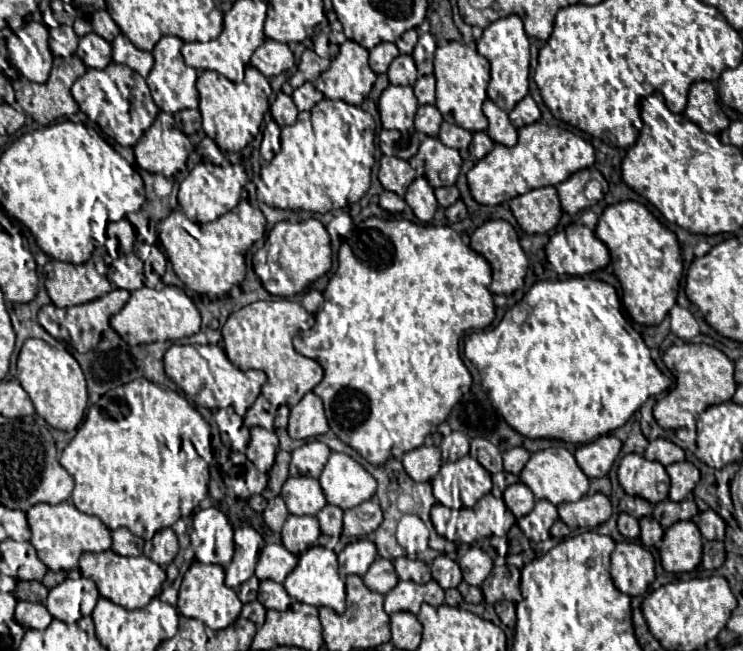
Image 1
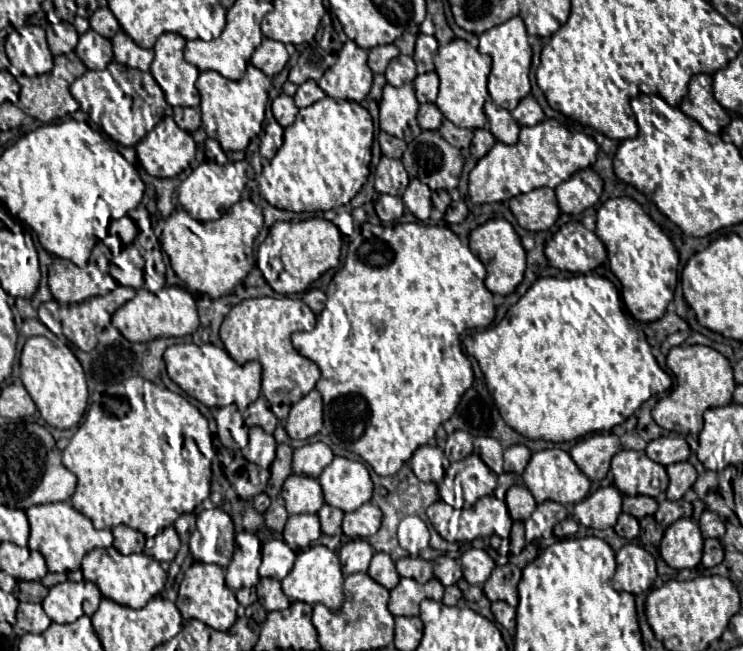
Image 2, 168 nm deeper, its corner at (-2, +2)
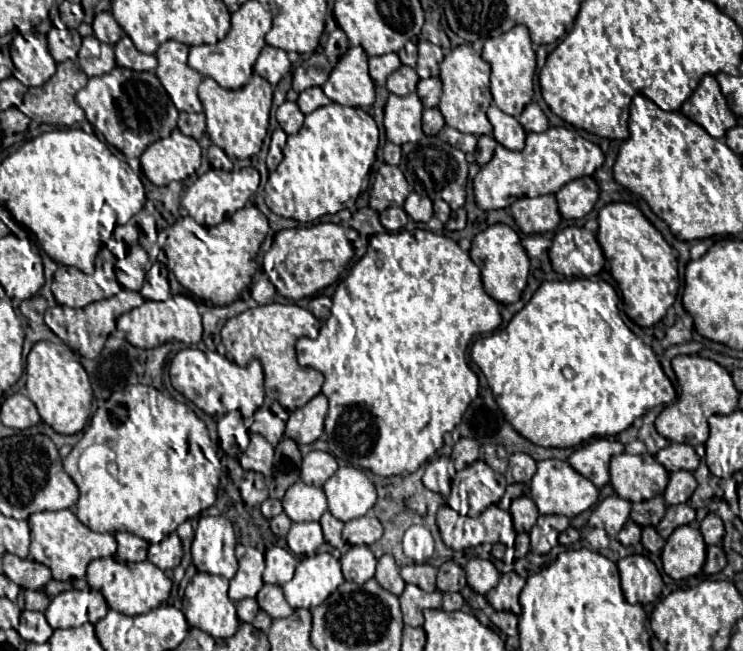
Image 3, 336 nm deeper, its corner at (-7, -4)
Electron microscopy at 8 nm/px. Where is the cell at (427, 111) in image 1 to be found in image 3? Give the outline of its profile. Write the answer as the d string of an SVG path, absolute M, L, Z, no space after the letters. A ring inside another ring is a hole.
M437 107L423 109L423 131L425 135L437 135L445 125L445 119Z

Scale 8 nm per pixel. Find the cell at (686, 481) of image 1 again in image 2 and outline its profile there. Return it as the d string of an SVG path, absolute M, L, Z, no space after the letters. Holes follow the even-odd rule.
M684 461L684 463L674 463L666 467L668 477L670 477L670 485L666 489L666 497L670 501L678 501L696 481L696 469Z

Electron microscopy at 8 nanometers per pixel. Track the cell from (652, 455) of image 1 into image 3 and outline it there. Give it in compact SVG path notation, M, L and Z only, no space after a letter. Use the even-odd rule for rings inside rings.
M669 443L667 447L663 447L655 459L667 469L667 471L695 471L699 465L699 455L695 453L695 449L691 445L681 445L681 443Z

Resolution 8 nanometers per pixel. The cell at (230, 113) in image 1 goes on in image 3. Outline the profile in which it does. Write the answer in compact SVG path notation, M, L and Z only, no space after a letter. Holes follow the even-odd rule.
M253 73L245 87L235 91L223 89L211 77L205 77L199 85L199 99L203 103L206 117L206 133L231 159L247 159L259 153L269 127L273 89L269 81L265 81L257 73Z

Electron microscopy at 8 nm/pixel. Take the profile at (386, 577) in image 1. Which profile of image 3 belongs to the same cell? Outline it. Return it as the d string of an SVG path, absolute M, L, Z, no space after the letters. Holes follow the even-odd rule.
M383 555L379 561L377 561L377 571L375 571L375 581L391 591L393 595L401 595L403 593L403 587L405 587L405 581L401 581L401 575L399 575L399 567L395 565L395 559L391 555Z

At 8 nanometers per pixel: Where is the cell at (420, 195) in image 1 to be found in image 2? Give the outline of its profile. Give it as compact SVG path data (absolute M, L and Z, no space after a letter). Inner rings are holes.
M412 179L408 189L402 195L404 205L412 211L412 215L420 221L428 221L430 211L432 211L432 199L430 199L430 189L428 185L420 183L418 179Z

